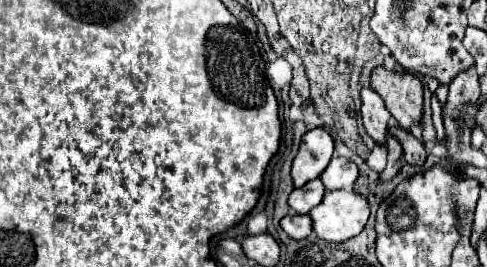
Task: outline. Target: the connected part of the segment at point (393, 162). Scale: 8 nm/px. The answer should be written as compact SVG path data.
M388 136L386 148L388 148L388 164L386 164L386 170L380 174L380 182L392 180L392 178L400 172L400 168L402 168L402 164L404 164L404 162L402 162L402 146L398 144L396 138Z

